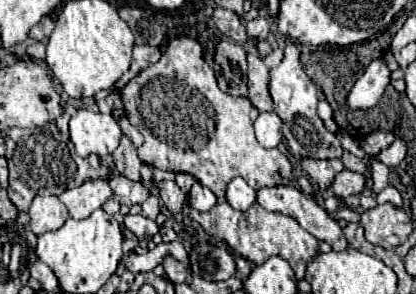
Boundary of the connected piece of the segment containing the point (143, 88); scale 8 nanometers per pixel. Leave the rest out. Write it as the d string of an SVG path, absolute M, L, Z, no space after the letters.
M172 39L160 61L130 79L120 95L128 121L144 135L144 145L138 149L142 163L162 171L190 173L216 197L224 195L228 181L234 177L242 177L256 191L292 181L288 157L278 149L264 149L256 141L248 117L250 99L232 97L218 89L214 69L204 61L202 45L196 39Z

